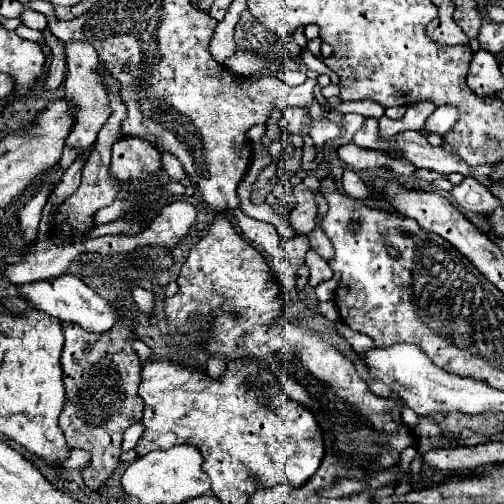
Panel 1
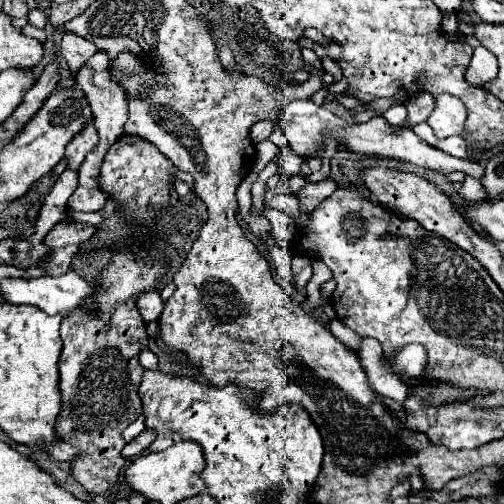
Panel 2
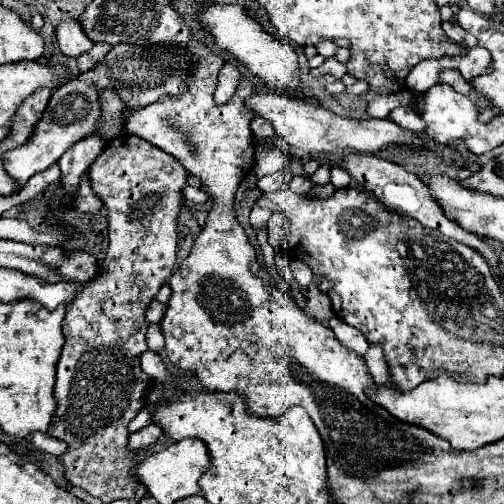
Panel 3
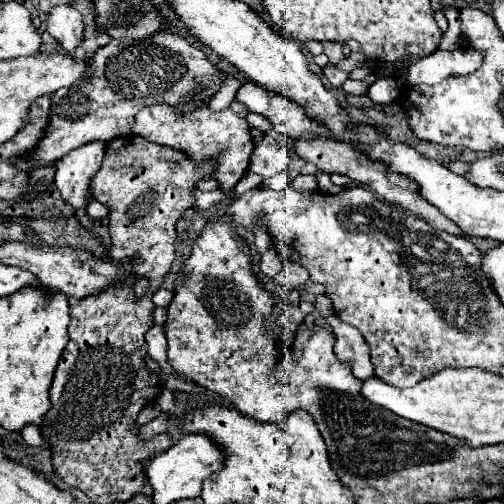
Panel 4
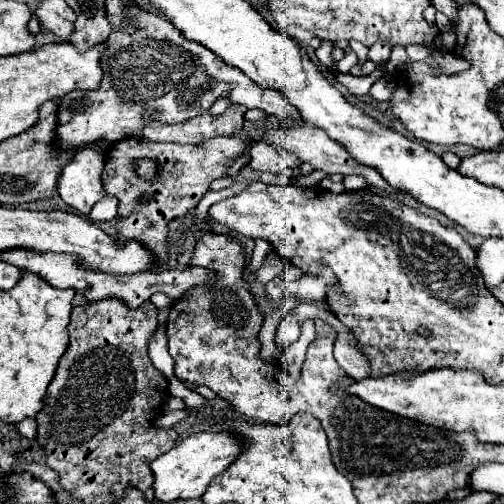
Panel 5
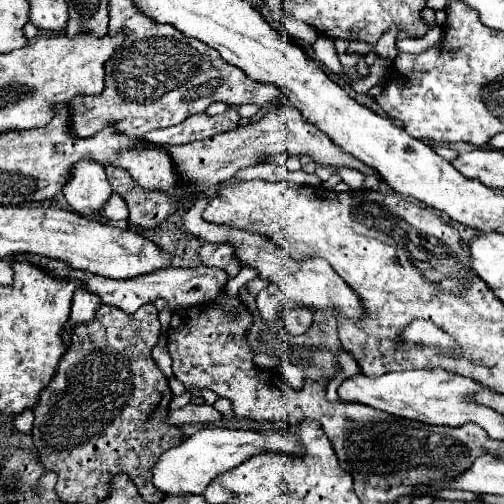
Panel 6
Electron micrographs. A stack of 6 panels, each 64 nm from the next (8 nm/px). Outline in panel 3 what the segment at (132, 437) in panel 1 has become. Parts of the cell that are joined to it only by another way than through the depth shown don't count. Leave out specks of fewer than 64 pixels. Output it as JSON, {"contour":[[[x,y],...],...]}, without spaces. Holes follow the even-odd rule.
{"contour":[[[147,404],[144,405],[138,415],[129,423],[129,434],[132,434],[152,423],[152,408],[153,406]]]}

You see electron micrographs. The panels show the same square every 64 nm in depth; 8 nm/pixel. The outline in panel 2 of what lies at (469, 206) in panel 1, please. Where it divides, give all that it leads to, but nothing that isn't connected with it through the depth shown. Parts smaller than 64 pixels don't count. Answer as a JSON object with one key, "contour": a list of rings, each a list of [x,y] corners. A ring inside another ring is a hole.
{"contour":[[[466,176],[462,188],[458,190],[458,196],[466,202],[466,204],[474,204],[474,202],[486,202],[490,200],[488,192],[484,190],[482,182],[478,178],[472,178],[472,176]]]}

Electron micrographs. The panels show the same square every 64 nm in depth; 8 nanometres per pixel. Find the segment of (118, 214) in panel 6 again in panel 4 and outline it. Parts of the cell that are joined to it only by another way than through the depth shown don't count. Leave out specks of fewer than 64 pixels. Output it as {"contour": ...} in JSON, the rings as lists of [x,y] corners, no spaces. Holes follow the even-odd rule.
{"contour":[[[94,198],[88,200],[86,210],[88,210],[88,214],[90,214],[92,218],[106,218],[106,214],[108,214],[108,208],[102,206],[102,204],[100,204],[98,200],[94,200]]]}

